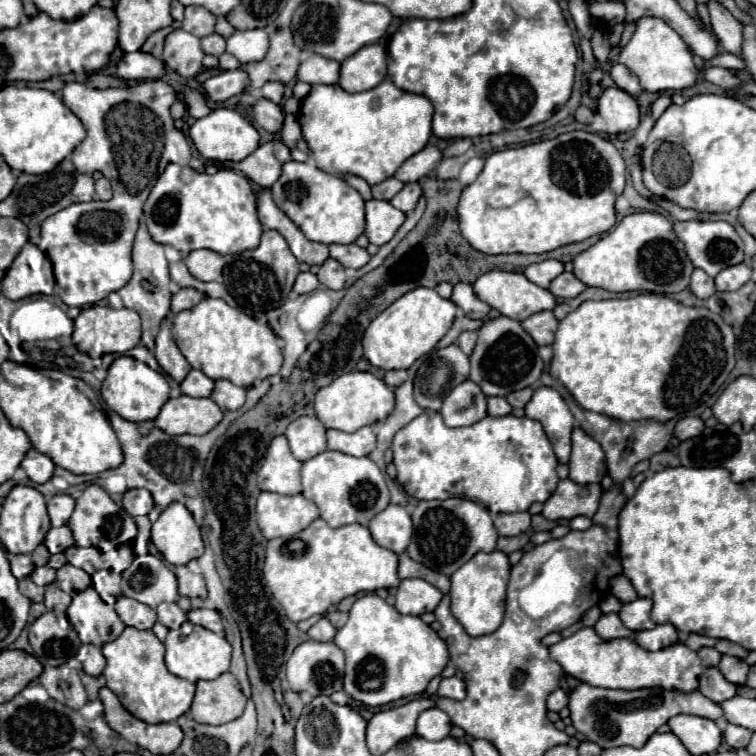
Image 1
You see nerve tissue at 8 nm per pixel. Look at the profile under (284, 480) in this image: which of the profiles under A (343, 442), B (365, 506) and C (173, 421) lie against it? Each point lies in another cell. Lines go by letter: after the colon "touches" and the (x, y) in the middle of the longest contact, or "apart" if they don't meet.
A: apart
B: touches (300, 479)
C: apart

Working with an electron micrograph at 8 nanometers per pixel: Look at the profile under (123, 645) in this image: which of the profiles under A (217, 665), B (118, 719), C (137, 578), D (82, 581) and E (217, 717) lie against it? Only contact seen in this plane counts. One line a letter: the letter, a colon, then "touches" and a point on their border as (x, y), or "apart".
A: touches (172, 672)
B: touches (131, 712)
C: apart
D: apart
E: touches (193, 698)

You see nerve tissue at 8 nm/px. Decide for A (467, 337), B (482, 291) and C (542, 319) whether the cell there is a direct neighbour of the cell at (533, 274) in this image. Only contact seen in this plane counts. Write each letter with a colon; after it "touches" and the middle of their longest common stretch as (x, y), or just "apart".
A: apart
B: touches (534, 282)
C: apart

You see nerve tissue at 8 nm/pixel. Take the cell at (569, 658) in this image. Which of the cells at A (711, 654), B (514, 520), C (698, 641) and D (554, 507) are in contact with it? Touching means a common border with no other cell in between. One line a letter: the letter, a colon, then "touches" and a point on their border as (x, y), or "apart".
A: touches (700, 659)
B: apart
C: touches (689, 647)
D: apart

